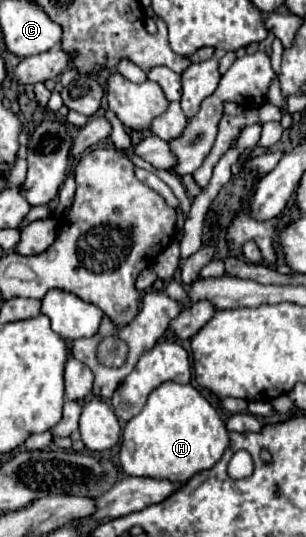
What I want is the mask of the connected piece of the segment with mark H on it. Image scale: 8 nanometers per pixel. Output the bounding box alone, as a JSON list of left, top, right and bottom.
[119,382,227,482]

